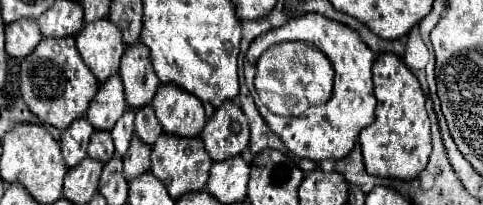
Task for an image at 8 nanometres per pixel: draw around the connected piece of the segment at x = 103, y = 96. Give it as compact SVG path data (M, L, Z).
M113 75L99 85L97 95L93 97L87 119L99 131L111 131L117 119L127 111L127 101L121 85L121 77Z

